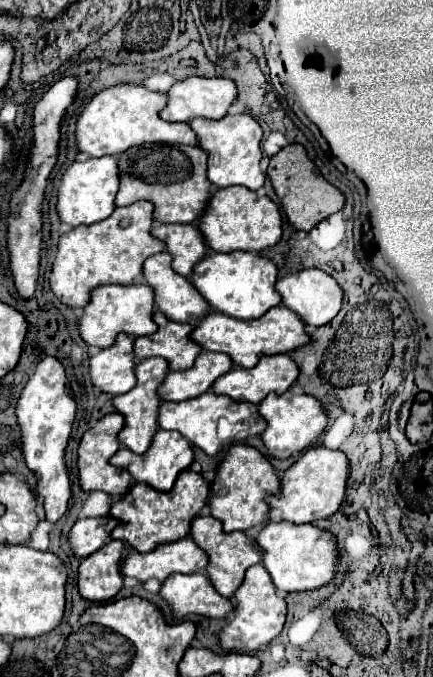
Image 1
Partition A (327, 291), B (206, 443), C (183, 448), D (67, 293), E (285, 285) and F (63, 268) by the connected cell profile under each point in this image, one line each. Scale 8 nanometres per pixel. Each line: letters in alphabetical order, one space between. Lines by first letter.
A E
B
C
D F

